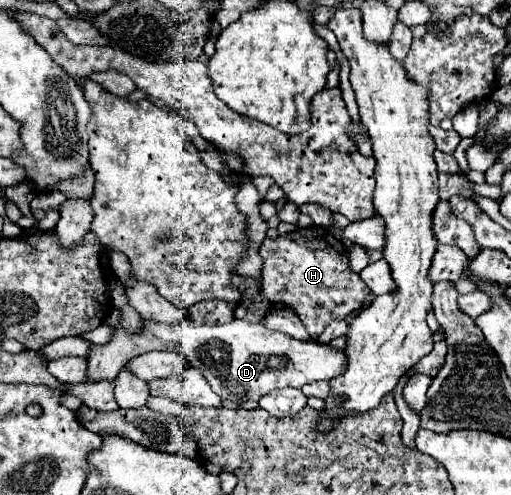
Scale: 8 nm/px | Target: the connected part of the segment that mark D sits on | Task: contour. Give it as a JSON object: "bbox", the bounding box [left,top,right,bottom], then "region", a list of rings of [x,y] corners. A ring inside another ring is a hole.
{"bbox":[89,308,345,404],"region":[[[113,308],[105,318],[105,324],[113,326],[113,338],[97,346],[93,344],[89,350],[89,382],[109,380],[113,382],[127,360],[151,352],[151,350],[171,350],[181,354],[189,366],[197,368],[213,392],[221,400],[233,400],[241,404],[243,400],[259,400],[263,394],[275,388],[301,388],[305,384],[317,380],[329,380],[343,374],[345,368],[345,354],[341,350],[331,350],[319,342],[299,342],[283,332],[275,332],[265,328],[263,324],[251,324],[245,320],[233,320],[229,324],[195,324],[195,322],[177,322],[177,324],[163,324],[143,320],[143,328],[137,334],[131,334],[121,324],[121,312]],[[311,354],[311,360],[305,356]]]}

